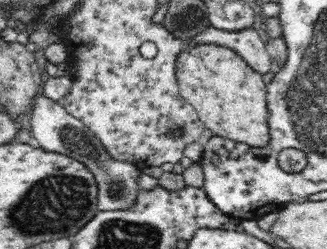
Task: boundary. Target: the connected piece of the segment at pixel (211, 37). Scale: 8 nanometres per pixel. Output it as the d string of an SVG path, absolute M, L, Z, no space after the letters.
M209 24L207 30L187 40L191 40L189 48L193 48L197 43L225 46L237 53L253 70L262 75L271 70L272 62L270 54L267 53L266 44L261 41L259 34L253 28L227 32Z

